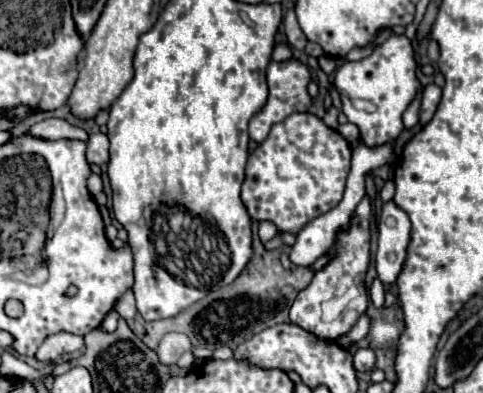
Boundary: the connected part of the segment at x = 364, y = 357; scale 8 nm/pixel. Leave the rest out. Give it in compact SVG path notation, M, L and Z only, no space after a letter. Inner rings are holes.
M365 348L365 350L357 350L353 354L353 366L359 372L371 372L375 368L375 352Z

